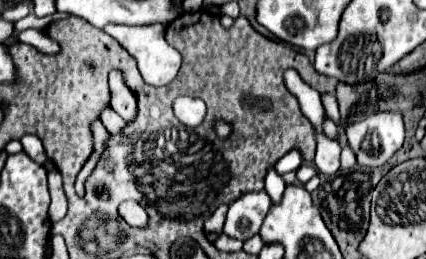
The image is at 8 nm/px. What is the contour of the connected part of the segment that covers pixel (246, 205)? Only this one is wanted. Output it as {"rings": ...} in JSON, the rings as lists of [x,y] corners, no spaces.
{"rings":[[[267,192],[243,194],[239,200],[235,200],[229,206],[223,234],[241,242],[253,238],[259,232],[269,206],[271,206],[271,198],[267,196]]]}

